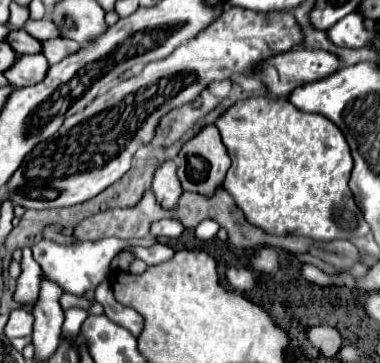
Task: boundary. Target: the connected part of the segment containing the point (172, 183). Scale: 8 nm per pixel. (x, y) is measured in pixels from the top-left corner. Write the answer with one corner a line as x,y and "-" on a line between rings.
165,160
161,166
157,166
155,174
153,174
153,192
157,196
157,202
163,206
163,208
175,208
179,196
181,196
181,184
179,184
179,178
175,174
175,164
173,160

